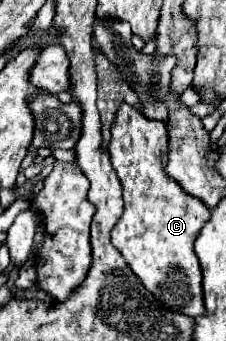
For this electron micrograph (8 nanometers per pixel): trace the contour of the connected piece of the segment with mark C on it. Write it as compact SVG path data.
M122 105L116 115L116 125L112 125L110 139L110 163L116 171L122 191L124 191L124 215L120 217L116 229L112 229L112 245L120 249L124 259L128 259L130 269L140 277L144 287L168 309L184 313L188 317L206 315L202 299L202 271L198 257L194 253L194 241L202 225L210 219L210 209L196 197L184 193L178 181L166 175L164 167L168 163L168 131L162 121L146 119L136 107Z

